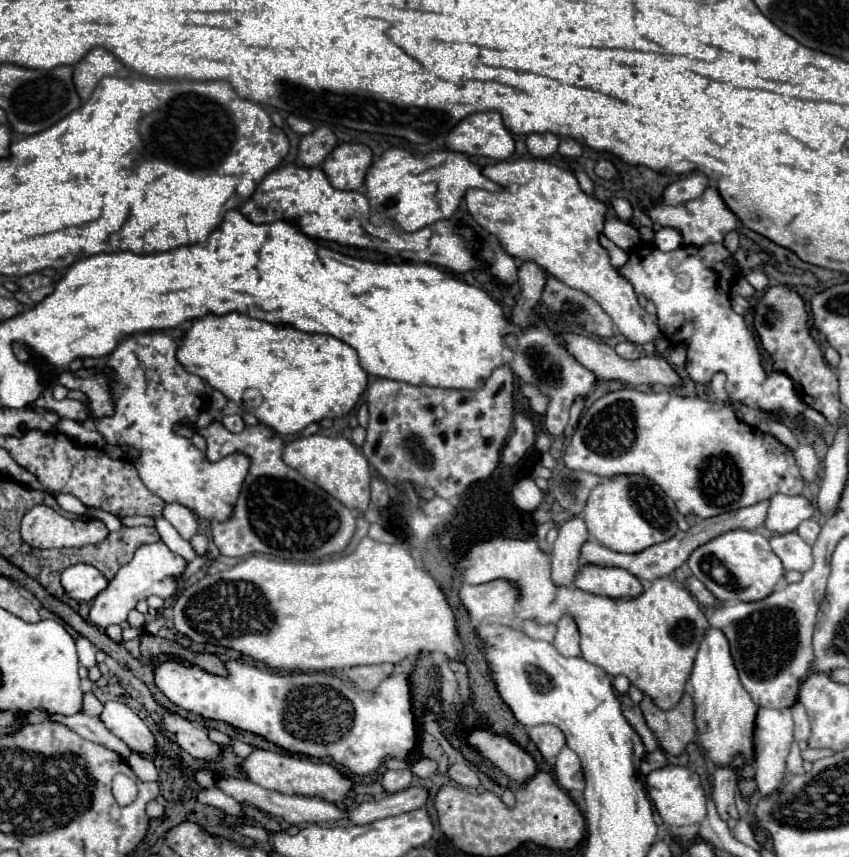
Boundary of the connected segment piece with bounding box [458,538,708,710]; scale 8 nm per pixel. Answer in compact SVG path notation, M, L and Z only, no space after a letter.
M492 538L476 544L460 562L464 582L484 584L506 578L520 588L520 618L554 624L570 612L580 630L582 658L604 668L610 676L624 674L640 692L648 694L662 710L678 706L696 650L708 630L708 620L698 602L670 578L656 578L648 590L632 600L610 600L582 590L556 588L550 580L550 556L540 552L534 540Z

